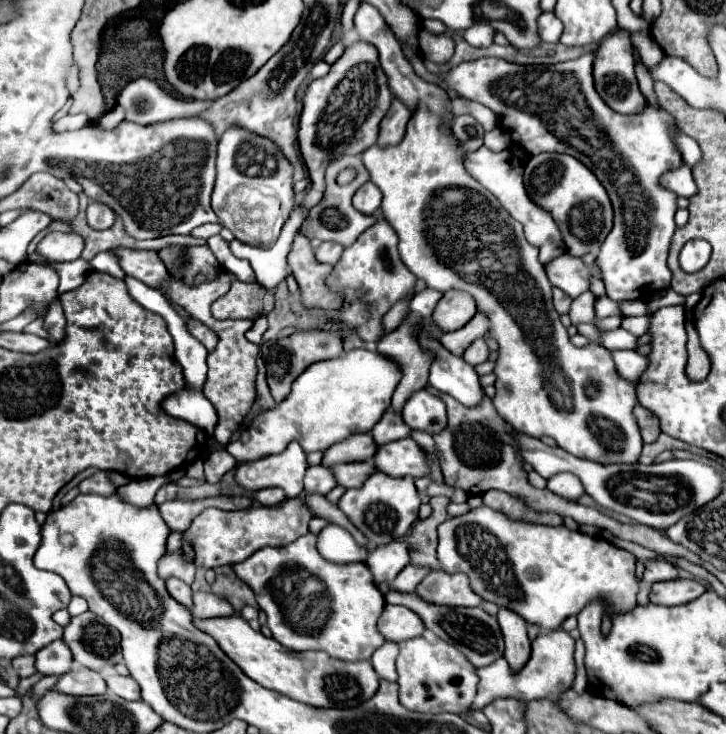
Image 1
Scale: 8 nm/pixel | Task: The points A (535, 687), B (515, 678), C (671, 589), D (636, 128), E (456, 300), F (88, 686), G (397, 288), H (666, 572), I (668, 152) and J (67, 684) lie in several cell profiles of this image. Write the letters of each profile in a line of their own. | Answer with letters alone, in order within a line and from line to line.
A B
C
D I
E
F J
G
H

